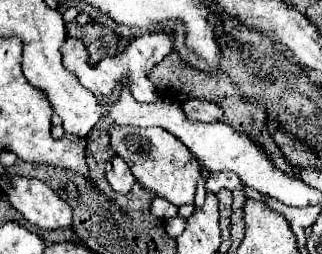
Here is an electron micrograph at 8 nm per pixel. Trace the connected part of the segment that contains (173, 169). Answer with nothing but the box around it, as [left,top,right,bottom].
[110,125,204,207]

